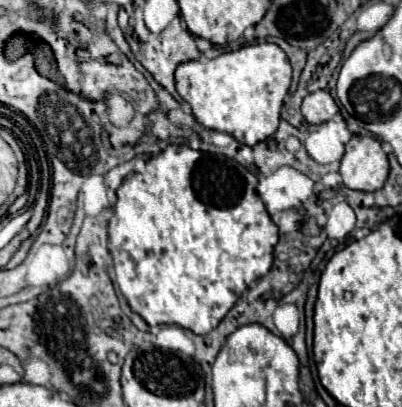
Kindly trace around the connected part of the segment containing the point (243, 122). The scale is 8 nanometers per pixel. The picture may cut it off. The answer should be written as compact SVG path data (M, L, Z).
M276 44L244 46L212 60L184 62L176 70L176 90L190 104L194 118L208 130L232 134L240 144L254 146L270 138L280 122L280 108L292 82L292 66Z

